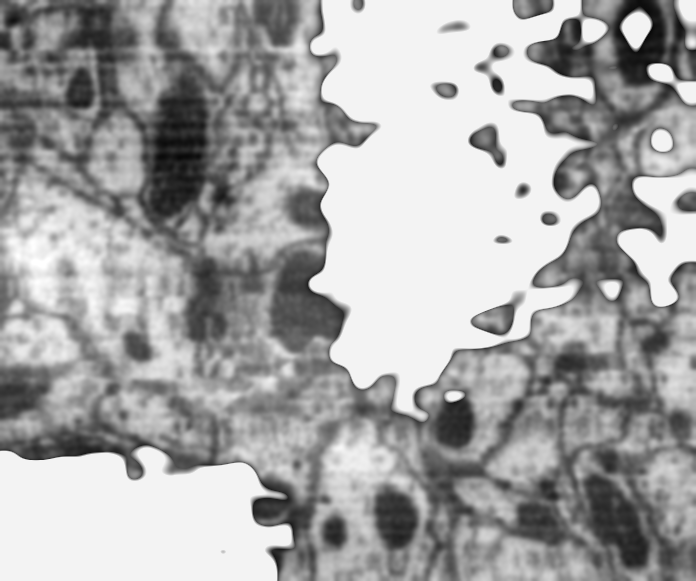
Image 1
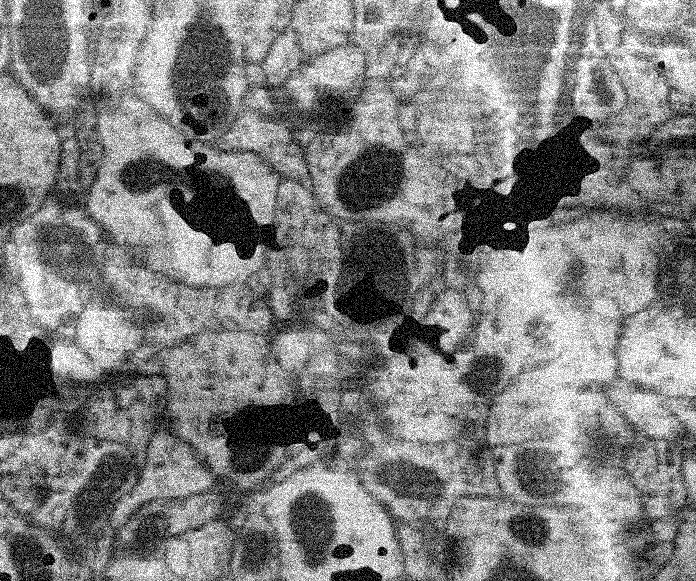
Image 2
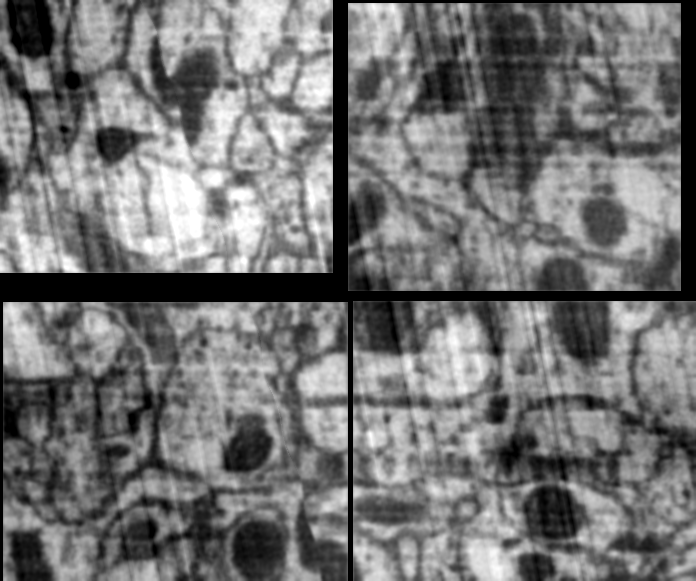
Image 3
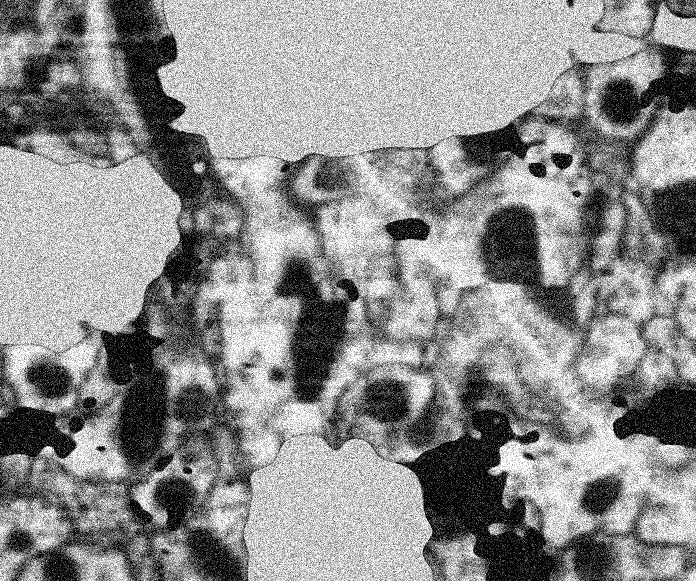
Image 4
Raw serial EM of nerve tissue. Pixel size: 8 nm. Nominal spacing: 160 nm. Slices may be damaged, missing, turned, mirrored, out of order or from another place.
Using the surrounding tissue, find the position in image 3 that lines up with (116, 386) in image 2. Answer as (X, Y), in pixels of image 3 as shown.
(115, 387)

